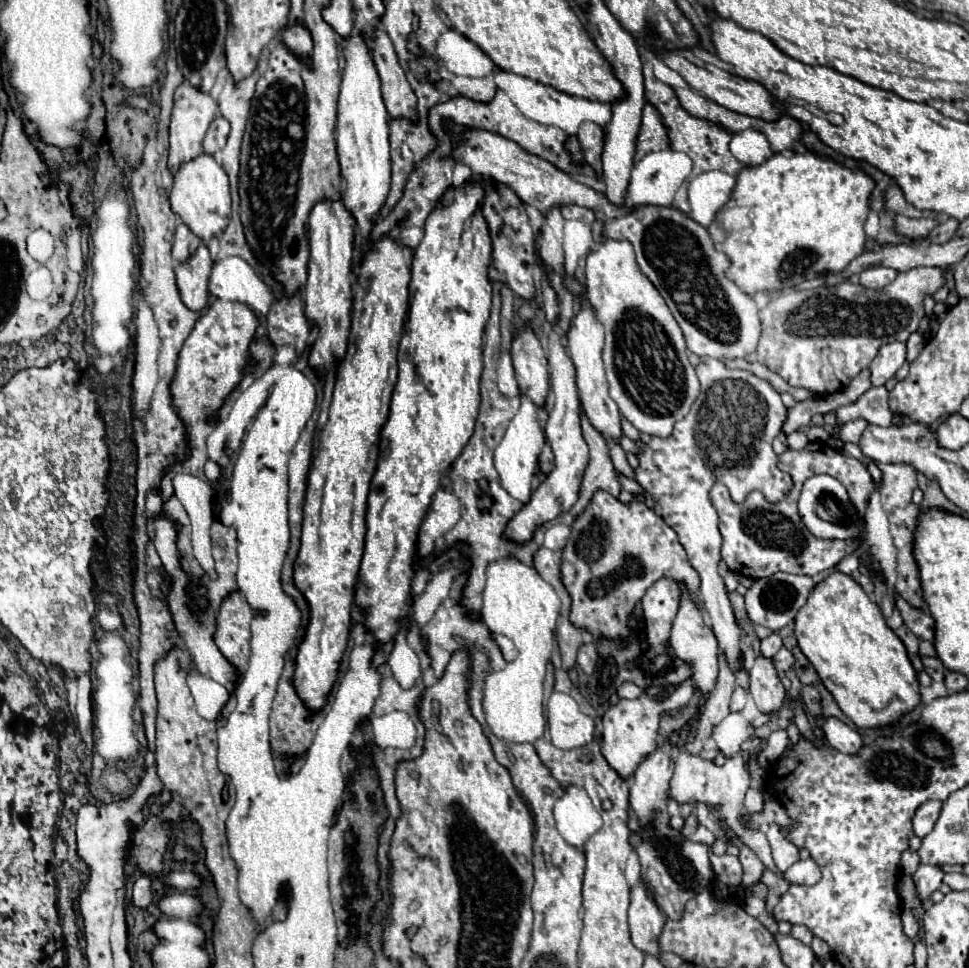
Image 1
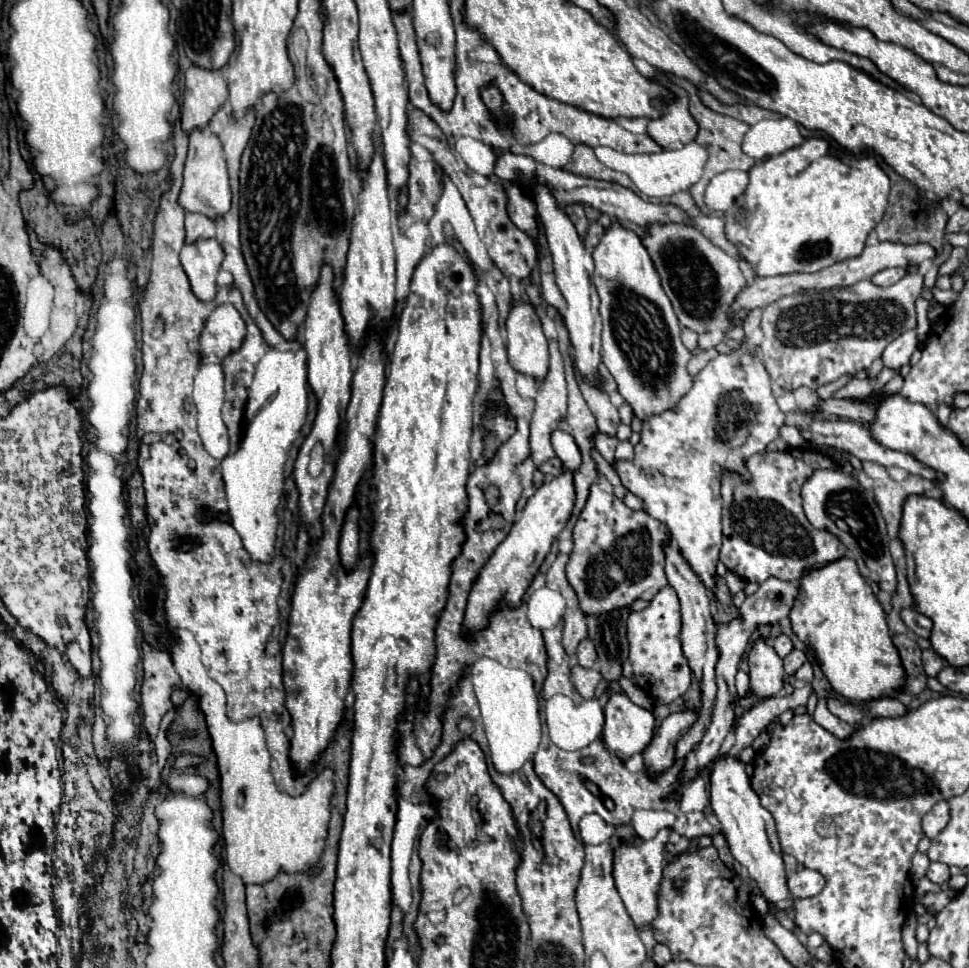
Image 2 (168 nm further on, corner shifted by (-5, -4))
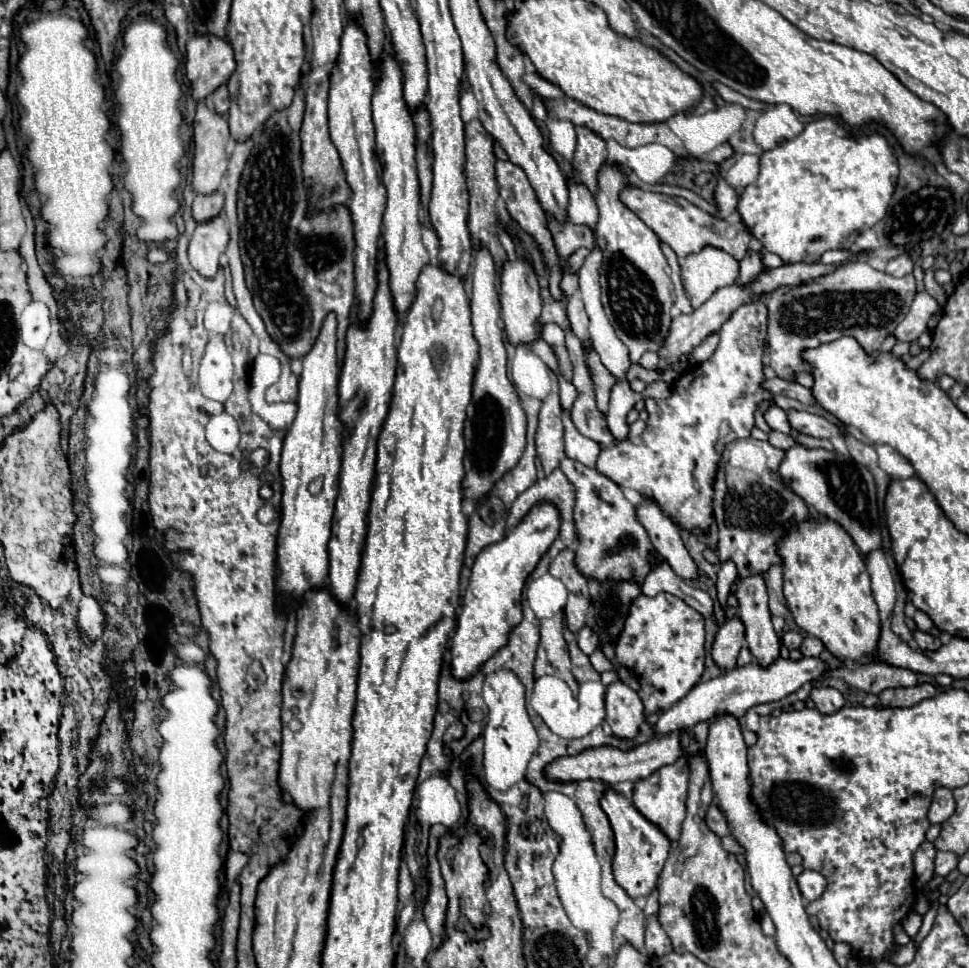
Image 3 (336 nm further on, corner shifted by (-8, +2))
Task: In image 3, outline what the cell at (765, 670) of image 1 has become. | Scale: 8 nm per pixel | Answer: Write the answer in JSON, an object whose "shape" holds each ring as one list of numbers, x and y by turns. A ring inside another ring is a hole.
{"shape":[[759,574,739,578,735,596,739,600,737,614,745,626,747,646,761,666,769,666,779,658,779,636,771,626,765,580]]}

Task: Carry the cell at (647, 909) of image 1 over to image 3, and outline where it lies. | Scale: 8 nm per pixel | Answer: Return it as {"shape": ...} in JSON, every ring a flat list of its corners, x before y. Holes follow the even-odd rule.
{"shape":[[607,788,603,792,601,808,609,816,611,828,615,828,617,850,615,850,615,858,613,858,613,874,615,874,617,884,631,898,647,896,655,888,657,878,669,856,669,846,671,846,669,838,665,838,665,834,661,834,661,830,657,830,657,826,653,826,647,818,641,818,641,814,637,814,637,808,633,806,633,802,615,788]]}

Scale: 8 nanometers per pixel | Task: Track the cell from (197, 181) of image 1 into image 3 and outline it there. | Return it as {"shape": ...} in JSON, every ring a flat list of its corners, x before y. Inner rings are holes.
{"shape":[[205,102,197,104,195,124,193,124,193,142,195,142,195,156,193,156,193,190,197,194,213,194,225,172,227,172,227,142,229,142,229,124,227,120,205,106]]}

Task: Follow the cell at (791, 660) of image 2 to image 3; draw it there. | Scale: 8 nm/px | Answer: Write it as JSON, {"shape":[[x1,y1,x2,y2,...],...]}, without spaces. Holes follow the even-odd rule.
{"shape":[[807,636,807,638,803,640,803,644,801,644,799,650,803,652,803,656,819,656,819,654,825,650,825,646,823,646,823,642,821,642,819,638]]}

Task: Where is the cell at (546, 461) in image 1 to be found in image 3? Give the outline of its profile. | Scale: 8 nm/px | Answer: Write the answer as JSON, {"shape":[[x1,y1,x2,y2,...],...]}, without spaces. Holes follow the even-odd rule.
{"shape":[[565,458,559,466,569,482,575,486,577,504,575,504,575,528,579,538,577,548,577,566,585,576,595,580,629,580,643,582,649,574,649,554,653,552,653,544,645,528,639,524,635,516,635,506,623,498,623,490,611,482,609,478,601,476,597,470,579,464,577,460]]}

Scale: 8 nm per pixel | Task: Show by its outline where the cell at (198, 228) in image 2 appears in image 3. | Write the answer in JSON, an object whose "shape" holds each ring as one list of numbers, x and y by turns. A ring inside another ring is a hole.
{"shape":[[221,190,213,194,197,194,193,200,193,218,195,222,207,222,223,210,225,194]]}

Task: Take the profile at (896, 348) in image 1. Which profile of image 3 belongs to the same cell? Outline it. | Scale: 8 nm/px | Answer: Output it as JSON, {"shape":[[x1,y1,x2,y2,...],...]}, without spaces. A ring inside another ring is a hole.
{"shape":[[917,292,915,300,911,304,909,314,905,316,905,320,895,328,895,336,897,340,905,340,905,342,915,342,925,330,927,330,927,322,933,314,937,314,941,310,941,306,937,304,935,298,931,298,927,292]]}

